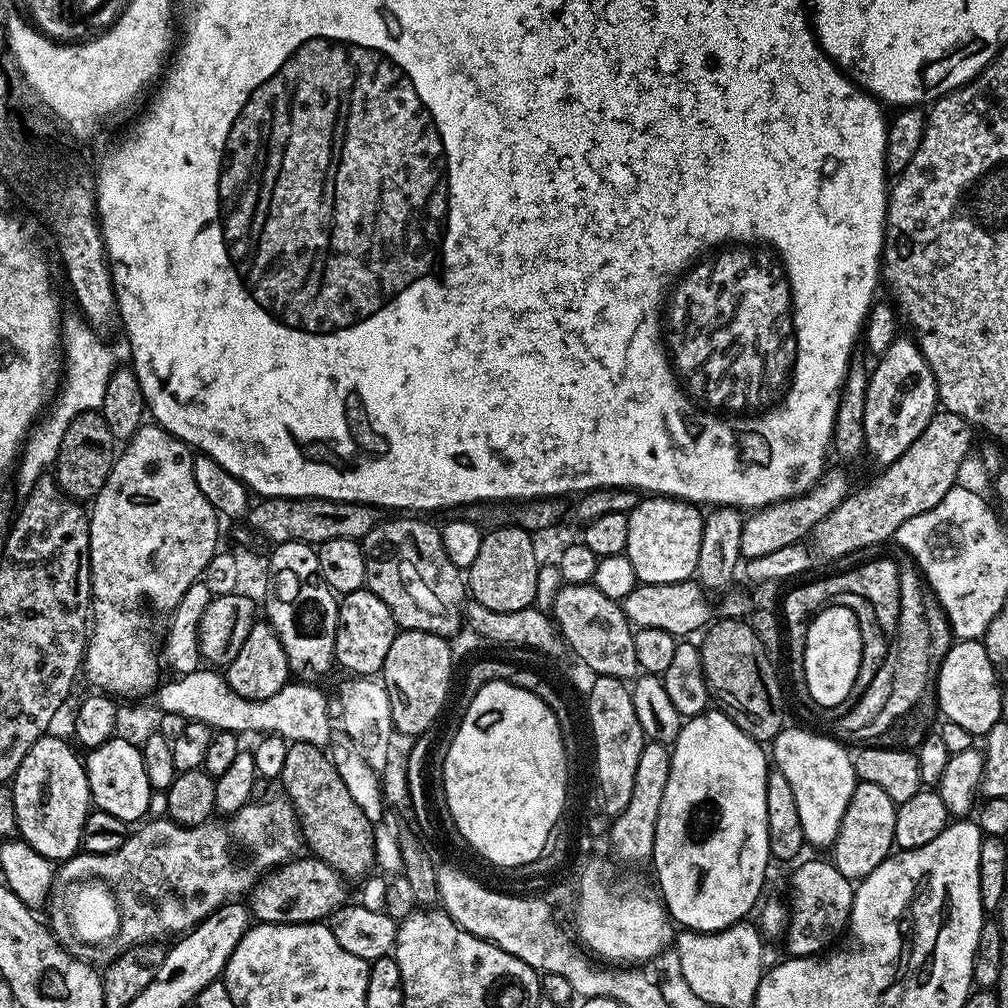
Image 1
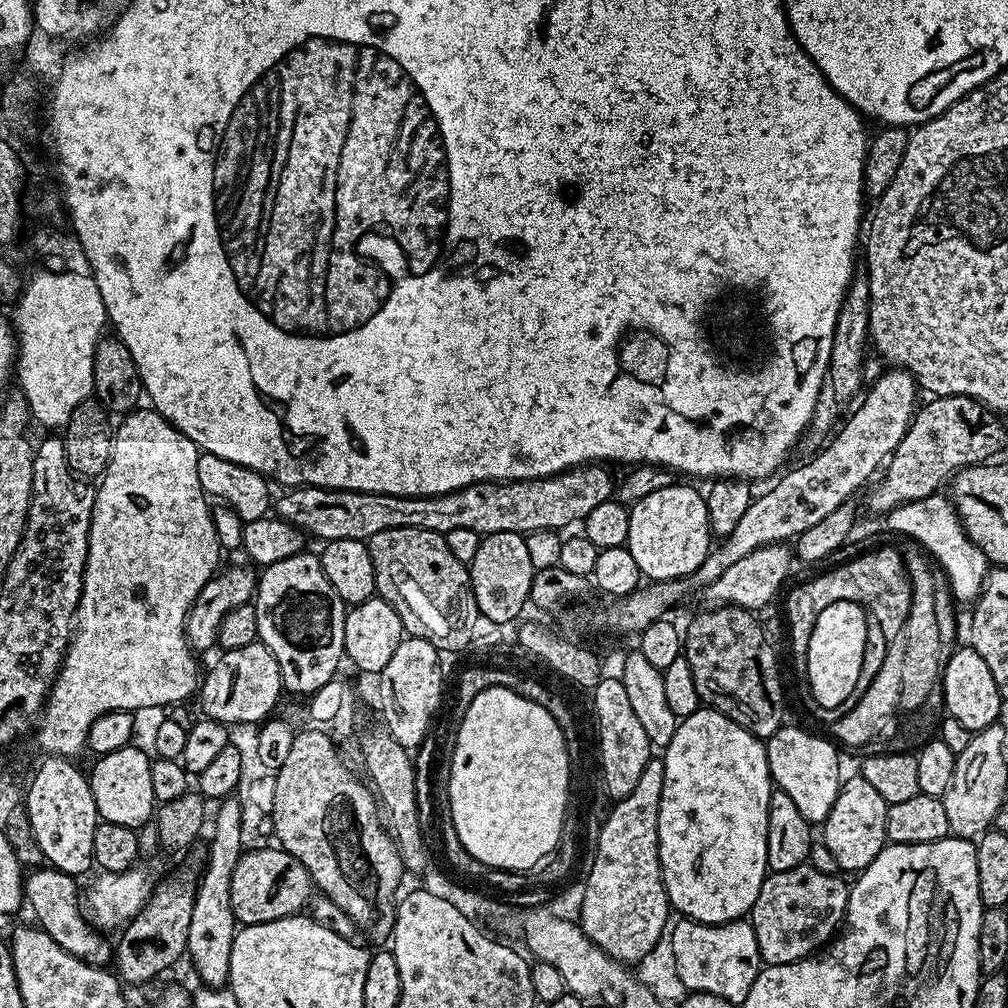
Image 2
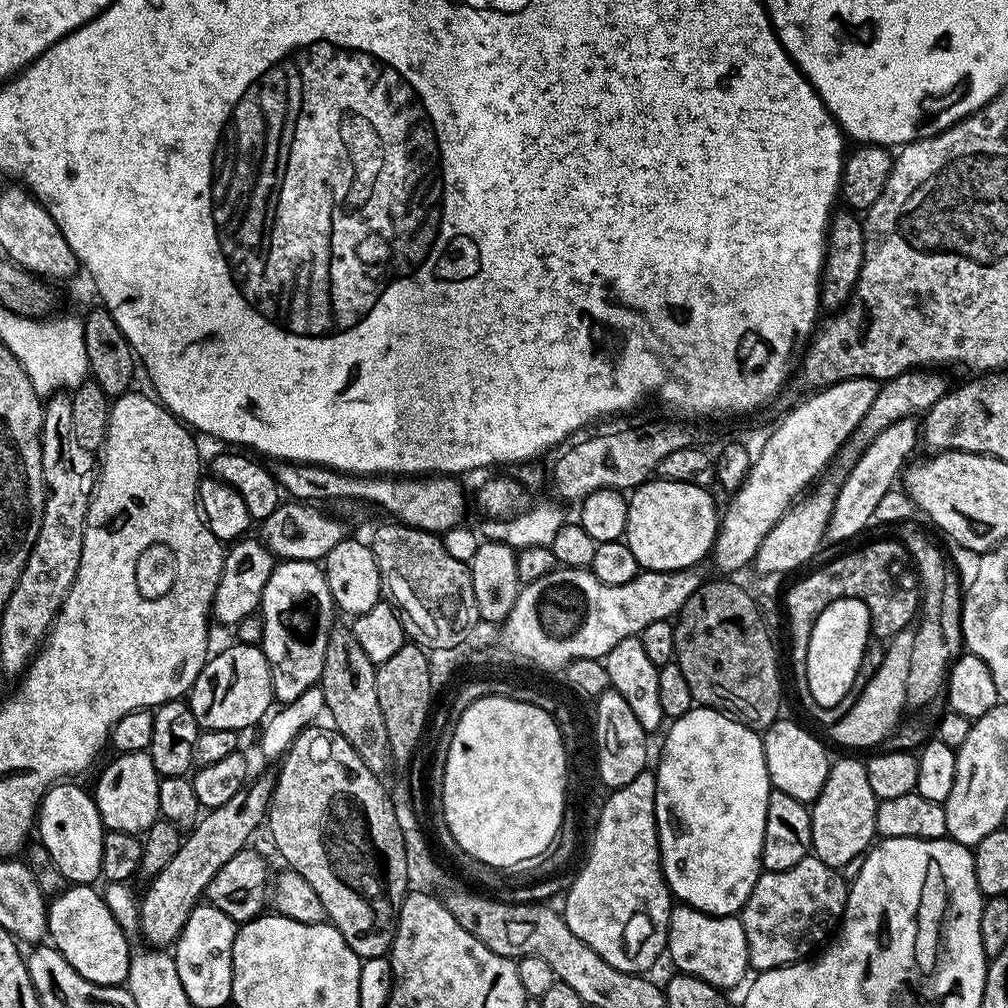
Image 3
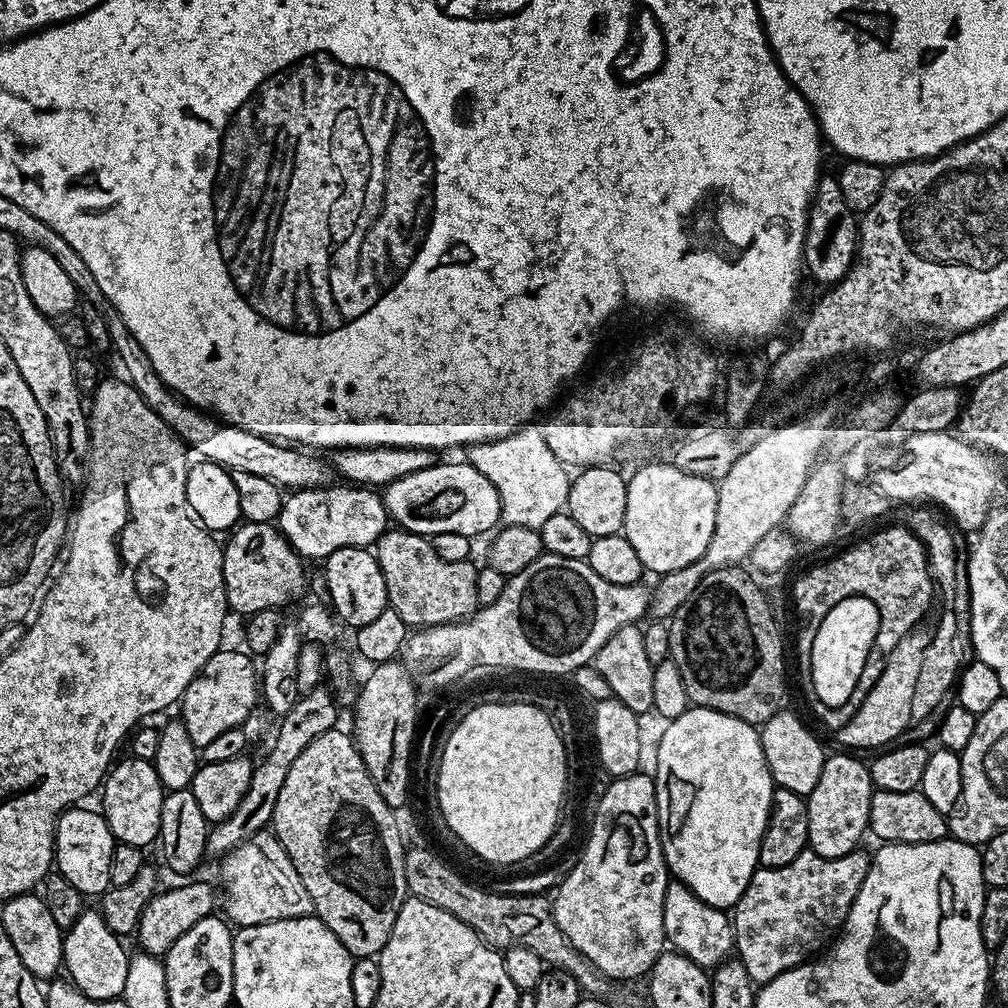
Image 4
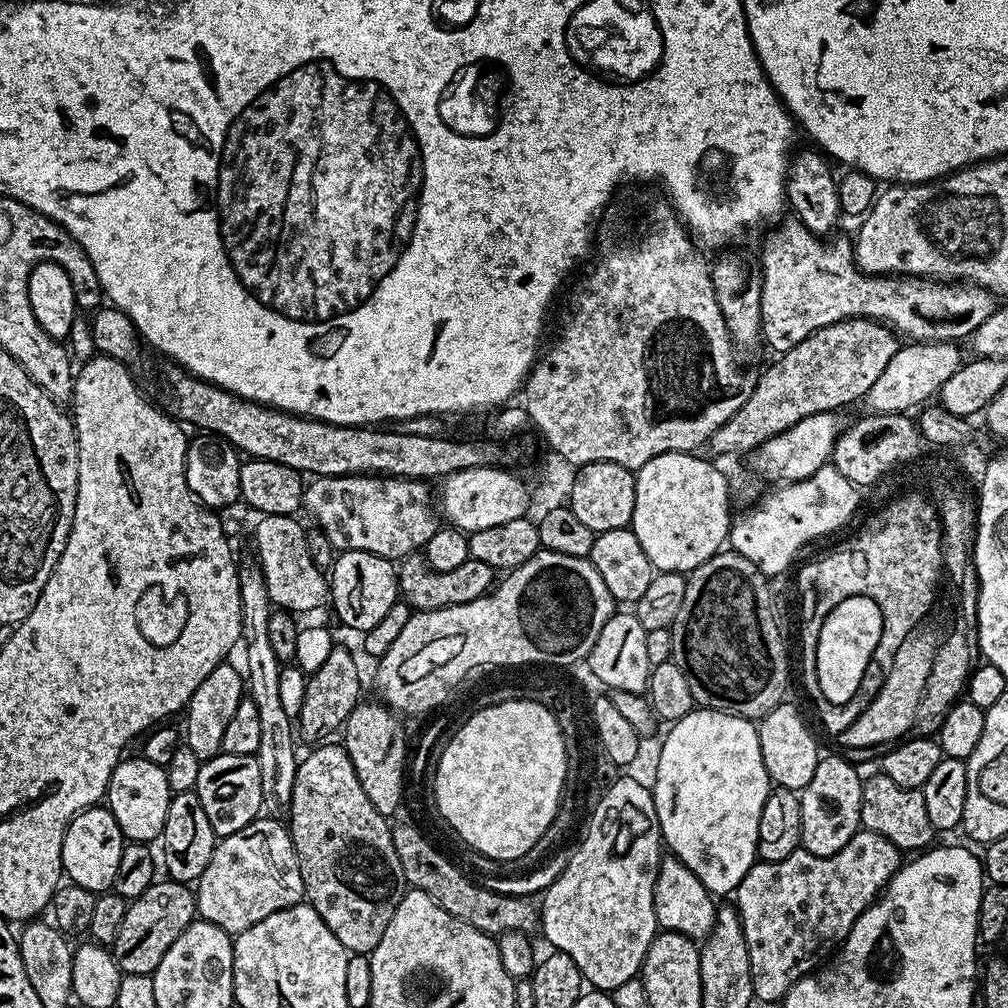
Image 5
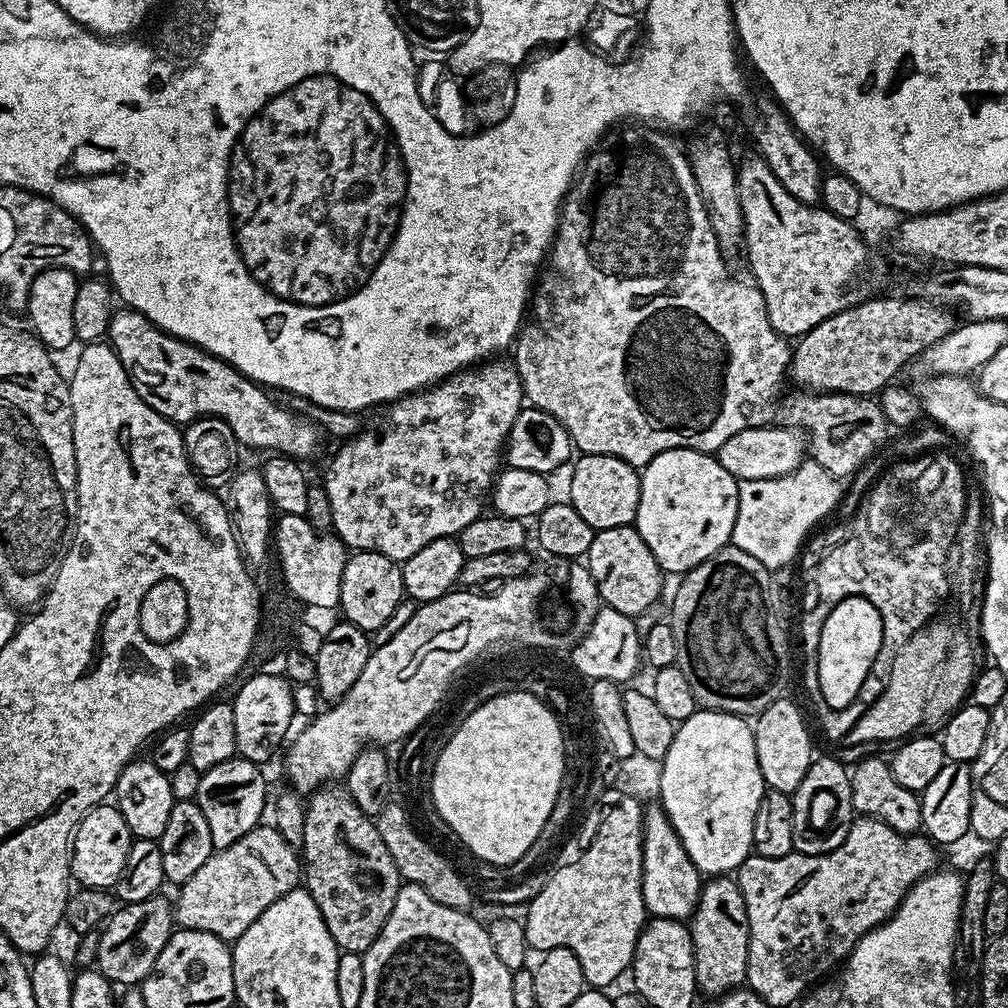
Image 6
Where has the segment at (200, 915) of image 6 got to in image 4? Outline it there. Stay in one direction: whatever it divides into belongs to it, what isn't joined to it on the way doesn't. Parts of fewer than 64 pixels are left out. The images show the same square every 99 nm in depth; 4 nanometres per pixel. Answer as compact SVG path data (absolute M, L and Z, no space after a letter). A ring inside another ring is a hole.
M271 831L256 832L251 839L240 840L237 845L237 848L229 847L219 861L219 864L221 863L220 880L228 887L228 893L225 896L223 893L222 896L222 912L224 908L223 915L233 925L249 928L275 920L289 920L313 915L310 894L306 894L306 886L302 886L302 878L298 870L294 870L294 862L290 862L286 850Z

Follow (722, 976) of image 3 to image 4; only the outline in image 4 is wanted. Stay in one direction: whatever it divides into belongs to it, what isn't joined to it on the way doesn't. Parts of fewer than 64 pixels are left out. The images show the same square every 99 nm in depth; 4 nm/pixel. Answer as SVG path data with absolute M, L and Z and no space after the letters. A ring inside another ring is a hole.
M669 883L662 914L662 926L665 941L700 968L715 969L717 964L723 964L733 955L734 937L729 913L702 902L702 898L698 898L682 883Z

